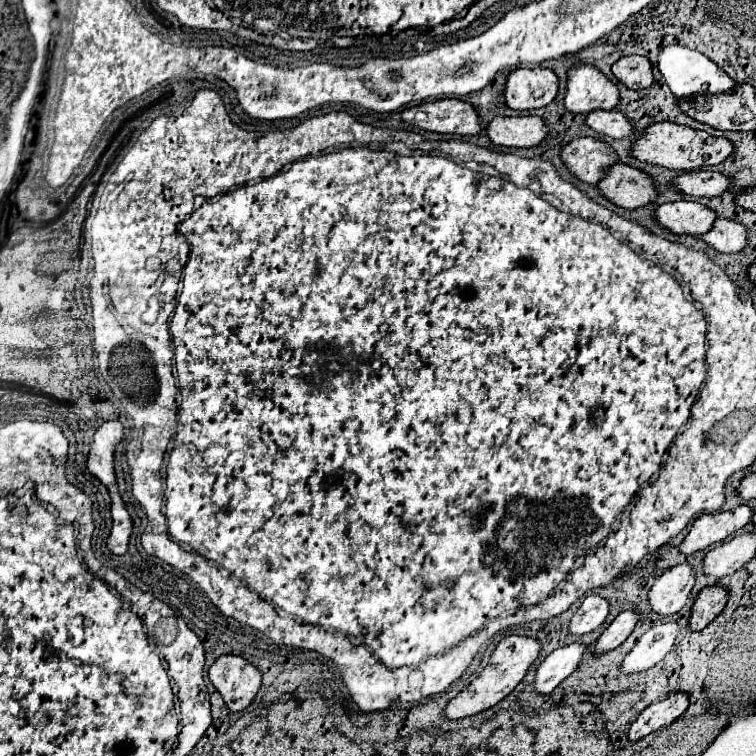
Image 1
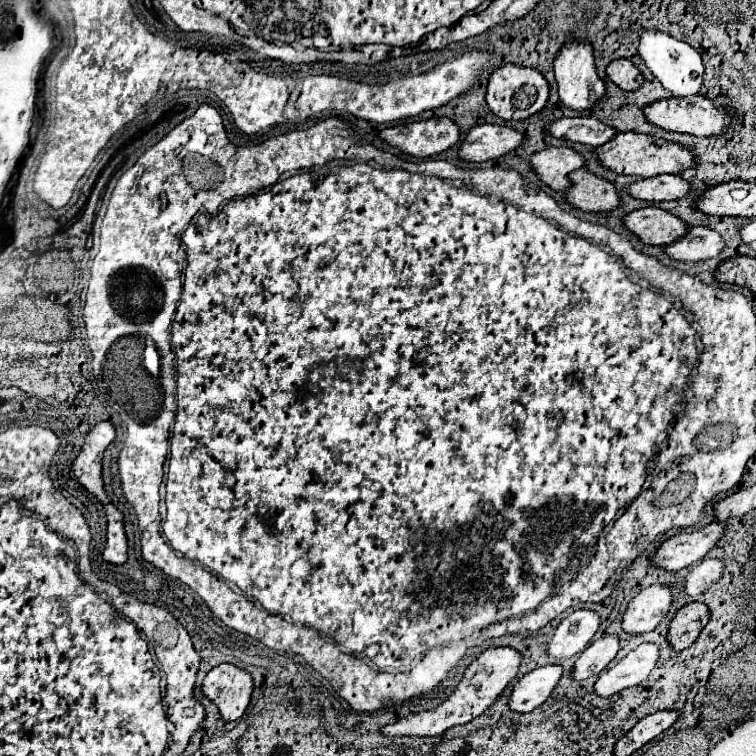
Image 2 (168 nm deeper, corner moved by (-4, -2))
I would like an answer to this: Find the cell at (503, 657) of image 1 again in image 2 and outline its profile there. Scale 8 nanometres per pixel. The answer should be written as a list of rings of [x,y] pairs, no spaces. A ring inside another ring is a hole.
[[[515,648],[485,650],[477,660],[473,660],[469,664],[469,668],[465,670],[455,692],[451,692],[449,698],[445,698],[437,708],[425,710],[419,714],[409,714],[397,722],[391,722],[381,728],[381,734],[389,736],[389,738],[395,738],[395,736],[439,736],[445,730],[449,730],[451,726],[467,724],[469,720],[483,714],[497,700],[497,696],[505,690],[505,686],[517,676],[519,662],[521,662],[521,654]]]

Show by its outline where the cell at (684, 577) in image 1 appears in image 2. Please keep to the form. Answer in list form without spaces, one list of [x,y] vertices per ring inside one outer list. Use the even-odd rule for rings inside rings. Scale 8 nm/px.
[[[649,586],[641,590],[629,604],[623,614],[621,626],[627,634],[637,636],[655,630],[663,616],[671,608],[671,590],[669,586]]]

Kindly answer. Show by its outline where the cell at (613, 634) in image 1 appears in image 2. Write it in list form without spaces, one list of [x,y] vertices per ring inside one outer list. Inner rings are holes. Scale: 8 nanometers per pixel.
[[[603,636],[599,640],[595,640],[577,658],[577,662],[571,670],[571,678],[573,680],[585,680],[585,678],[597,676],[615,658],[617,650],[619,650],[619,640],[615,636]]]

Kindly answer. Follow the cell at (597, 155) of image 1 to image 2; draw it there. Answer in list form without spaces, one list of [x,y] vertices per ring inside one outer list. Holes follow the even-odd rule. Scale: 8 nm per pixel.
[[[565,146],[545,148],[531,156],[531,170],[537,174],[541,182],[545,182],[551,190],[565,190],[571,186],[569,172],[583,168],[583,158]]]

